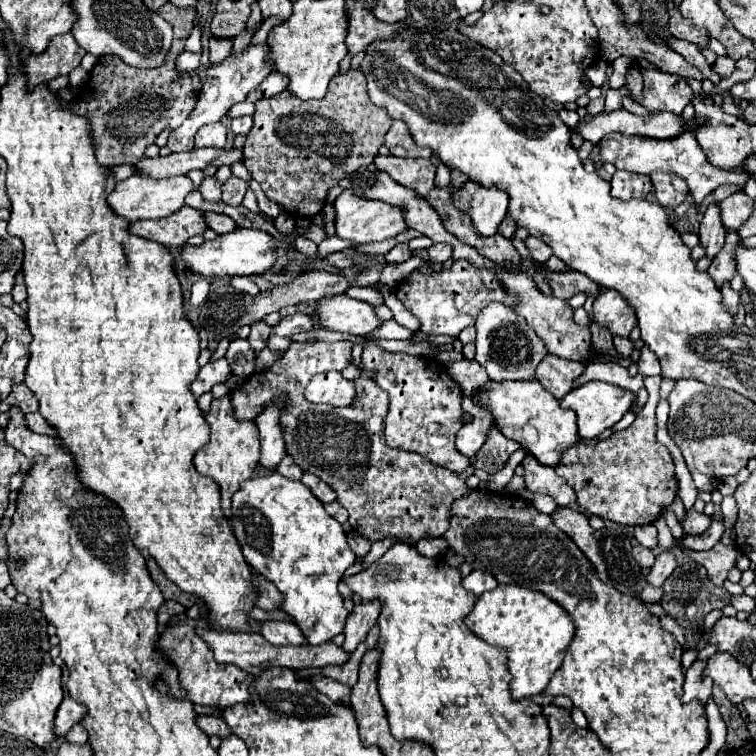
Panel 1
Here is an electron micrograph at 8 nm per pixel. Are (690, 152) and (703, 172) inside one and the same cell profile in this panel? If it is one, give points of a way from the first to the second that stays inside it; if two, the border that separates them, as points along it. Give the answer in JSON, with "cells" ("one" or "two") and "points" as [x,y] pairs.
{"cells":"one","points":[[695,164]]}

